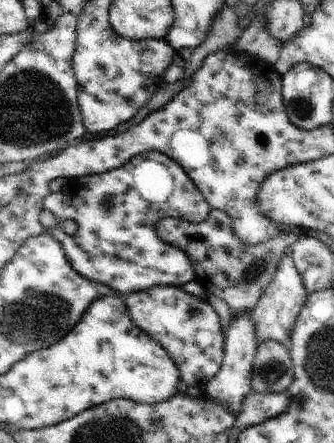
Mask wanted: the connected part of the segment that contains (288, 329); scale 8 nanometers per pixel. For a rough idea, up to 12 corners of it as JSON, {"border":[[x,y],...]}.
{"border":[[290,253],[252,311],[256,338],[290,351],[309,297]]}

